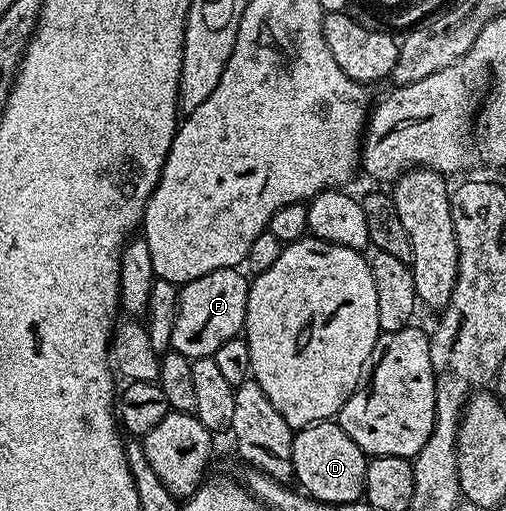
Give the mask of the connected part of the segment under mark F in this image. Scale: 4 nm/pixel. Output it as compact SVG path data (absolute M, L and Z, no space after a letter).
M235 267L215 269L195 281L184 284L177 296L177 316L175 329L171 333L172 350L179 352L188 359L207 359L219 349L219 345L227 345L227 341L238 338L242 334L247 313L247 297L249 296L250 280L241 276L242 272Z

